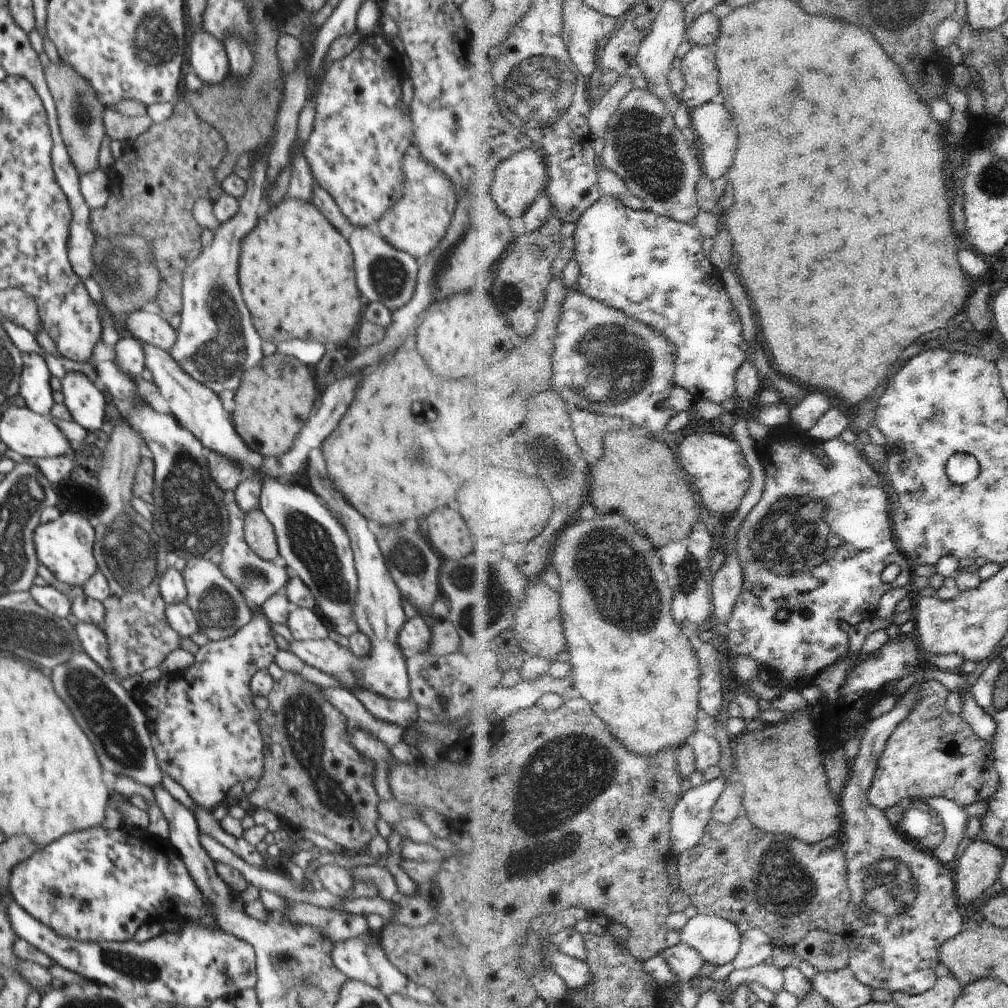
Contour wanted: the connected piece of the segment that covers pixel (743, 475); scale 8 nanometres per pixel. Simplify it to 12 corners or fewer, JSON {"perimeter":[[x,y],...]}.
{"perimeter":[[715,433],[680,439],[704,504],[738,512],[752,468],[742,444]]}

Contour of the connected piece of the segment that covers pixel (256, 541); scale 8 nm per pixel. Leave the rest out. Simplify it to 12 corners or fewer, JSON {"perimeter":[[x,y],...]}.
{"perimeter":[[260,509],[246,513],[246,544],[259,558],[279,561],[273,525]]}

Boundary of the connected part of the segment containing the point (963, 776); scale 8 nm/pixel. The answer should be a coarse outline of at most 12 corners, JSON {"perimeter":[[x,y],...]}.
{"perimeter":[[922,684],[869,794],[967,807],[998,791],[993,747]]}

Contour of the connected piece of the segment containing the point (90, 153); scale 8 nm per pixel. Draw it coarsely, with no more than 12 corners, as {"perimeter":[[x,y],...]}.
{"perimeter":[[66,62],[44,74],[82,176],[98,170],[107,107]]}

